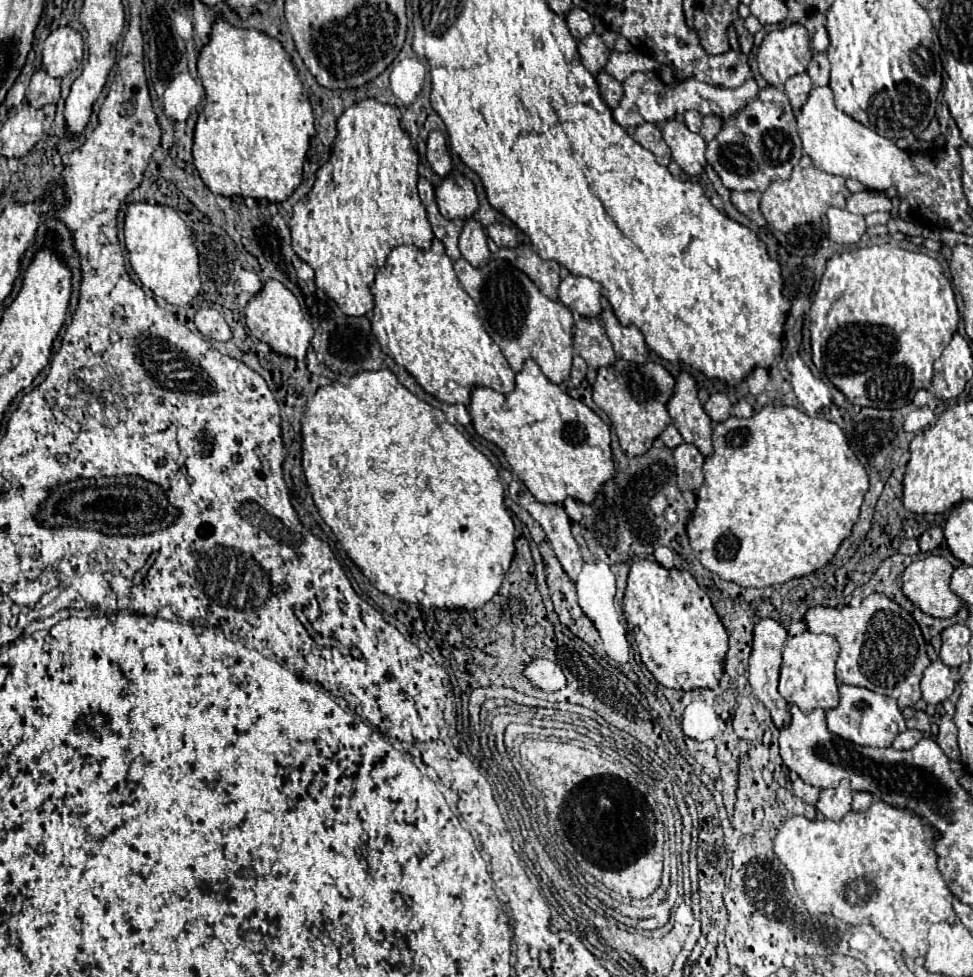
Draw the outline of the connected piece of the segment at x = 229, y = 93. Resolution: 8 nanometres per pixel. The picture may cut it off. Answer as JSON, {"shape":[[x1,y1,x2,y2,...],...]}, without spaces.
{"shape":[[217,19,209,43,201,49,197,71,205,87,207,103,203,117,199,117,195,125,193,159,203,183,215,195,239,195,283,203,303,183,303,165,307,161,311,139,315,137,313,109,303,95,303,85,289,53,277,39,261,31,237,29]]}

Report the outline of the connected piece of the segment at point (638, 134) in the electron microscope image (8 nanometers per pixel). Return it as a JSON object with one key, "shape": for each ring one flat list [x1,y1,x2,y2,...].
{"shape":[[643,123,643,125,639,125,639,127,635,129,633,139,635,139,641,147,645,147,647,151,651,151,651,153,657,157,659,165,669,165,669,161,671,161,671,151,669,151,669,147,665,145,665,141,663,141,661,131,659,131,657,125,653,125,653,123]]}

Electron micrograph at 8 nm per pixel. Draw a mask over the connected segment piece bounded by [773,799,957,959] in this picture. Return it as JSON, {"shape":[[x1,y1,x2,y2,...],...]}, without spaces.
{"shape":[[875,799,863,813,847,813,841,821,791,817,785,821,773,841,777,859,793,877,795,889,811,915,833,915,847,925,873,925,887,941,899,943,911,959,927,955,927,931,939,921,957,921,953,911,953,893,937,869,933,829,907,809,887,805]]}

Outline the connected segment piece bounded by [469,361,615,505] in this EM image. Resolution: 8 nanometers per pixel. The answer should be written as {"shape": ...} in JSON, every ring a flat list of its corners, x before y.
{"shape":[[525,361,523,371,517,373,515,391,509,395,501,395,493,389,475,387,471,395,469,415,475,431,503,451,511,469,527,485,533,497,537,501,543,501,543,505,563,503,567,497,581,503,591,503,595,501,599,489,603,489,603,485,611,481,611,477,615,477,609,425,587,405,561,391,559,385,547,381,547,377,541,373,535,361]]}

